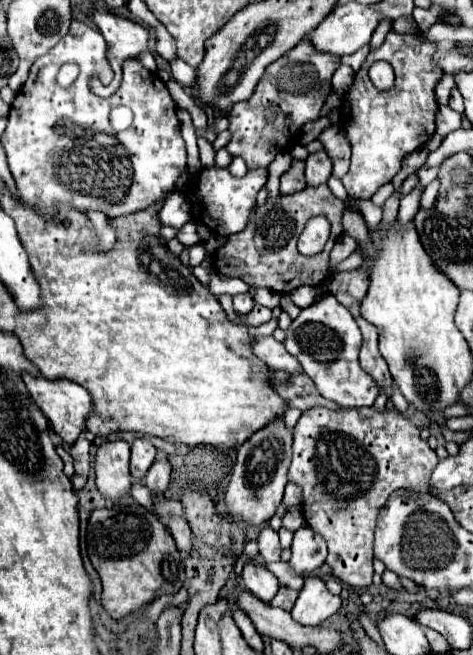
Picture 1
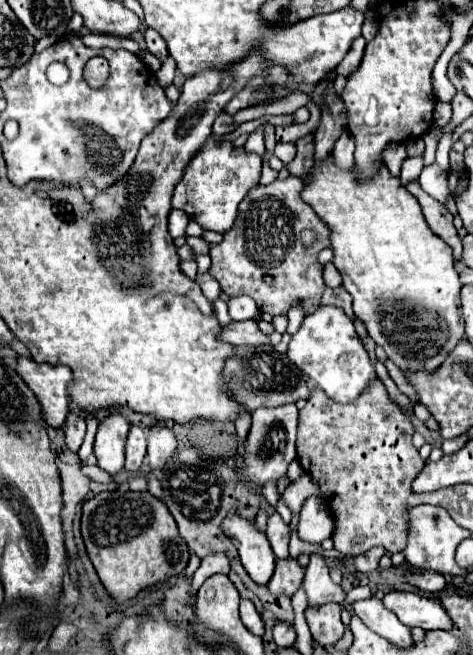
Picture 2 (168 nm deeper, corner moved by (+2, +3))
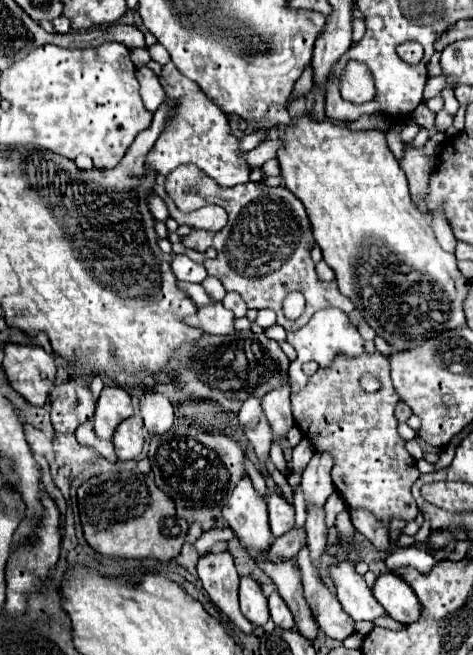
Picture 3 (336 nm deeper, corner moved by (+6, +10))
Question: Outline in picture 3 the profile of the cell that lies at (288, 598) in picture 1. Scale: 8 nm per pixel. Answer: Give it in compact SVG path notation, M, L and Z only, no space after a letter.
M294 528L272 542L272 546L268 550L268 560L270 562L290 560L300 552L302 546L306 546L306 532L304 532L304 528L300 528L300 530Z

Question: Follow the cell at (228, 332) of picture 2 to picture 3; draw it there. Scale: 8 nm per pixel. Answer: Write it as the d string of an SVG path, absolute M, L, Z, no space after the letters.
M212 302L204 308L198 308L198 312L194 316L188 316L186 320L190 326L196 326L206 334L232 334L236 330L236 318L222 306L222 302Z

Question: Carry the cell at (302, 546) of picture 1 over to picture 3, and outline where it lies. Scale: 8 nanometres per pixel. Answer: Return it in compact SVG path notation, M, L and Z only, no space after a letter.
M314 454L302 474L302 494L306 508L324 506L326 498L334 492L334 484L330 478L332 458L328 454Z

